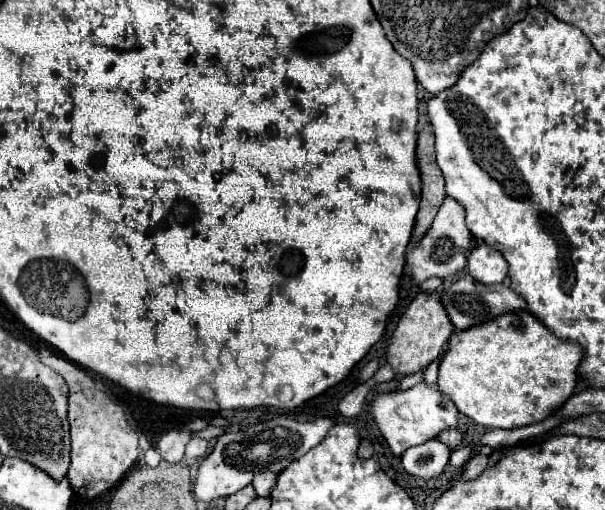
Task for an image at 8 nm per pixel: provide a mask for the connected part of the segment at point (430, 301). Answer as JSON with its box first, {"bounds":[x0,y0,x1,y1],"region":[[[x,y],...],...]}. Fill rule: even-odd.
{"bounds":[387,291,453,375],"region":[[[437,291],[433,293],[419,293],[403,317],[399,319],[399,325],[391,337],[391,343],[387,347],[387,363],[399,373],[409,375],[425,369],[433,359],[439,357],[443,351],[443,345],[447,345],[449,337],[453,333],[453,323],[447,317],[447,311],[441,303],[441,295]]]}

